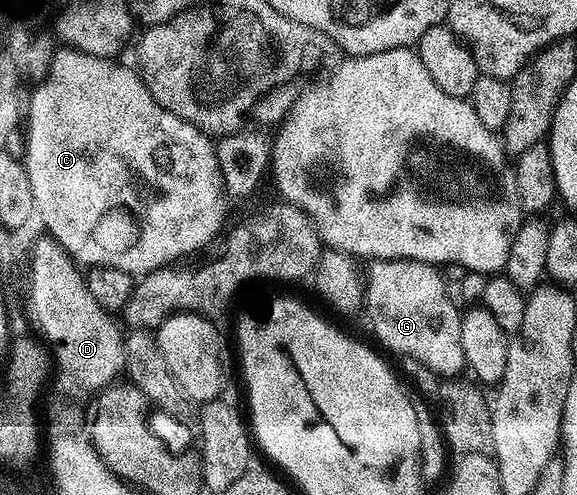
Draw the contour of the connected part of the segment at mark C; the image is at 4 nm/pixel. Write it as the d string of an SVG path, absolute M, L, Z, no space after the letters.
M68 46L58 47L53 53L53 61L49 67L49 73L40 81L41 84L32 89L31 108L27 117L29 128L25 132L23 145L23 163L27 170L27 178L31 178L31 194L35 198L37 207L36 215L41 216L45 228L52 239L67 250L67 254L73 257L81 266L115 266L118 270L127 270L135 278L148 275L157 268L172 265L179 256L185 256L188 252L195 252L199 248L205 248L221 232L225 224L225 202L227 195L223 176L220 173L219 158L216 157L215 144L204 132L200 132L191 122L183 122L179 114L171 114L147 90L140 75L123 65L117 64L116 59L103 56L83 54L78 48Z

